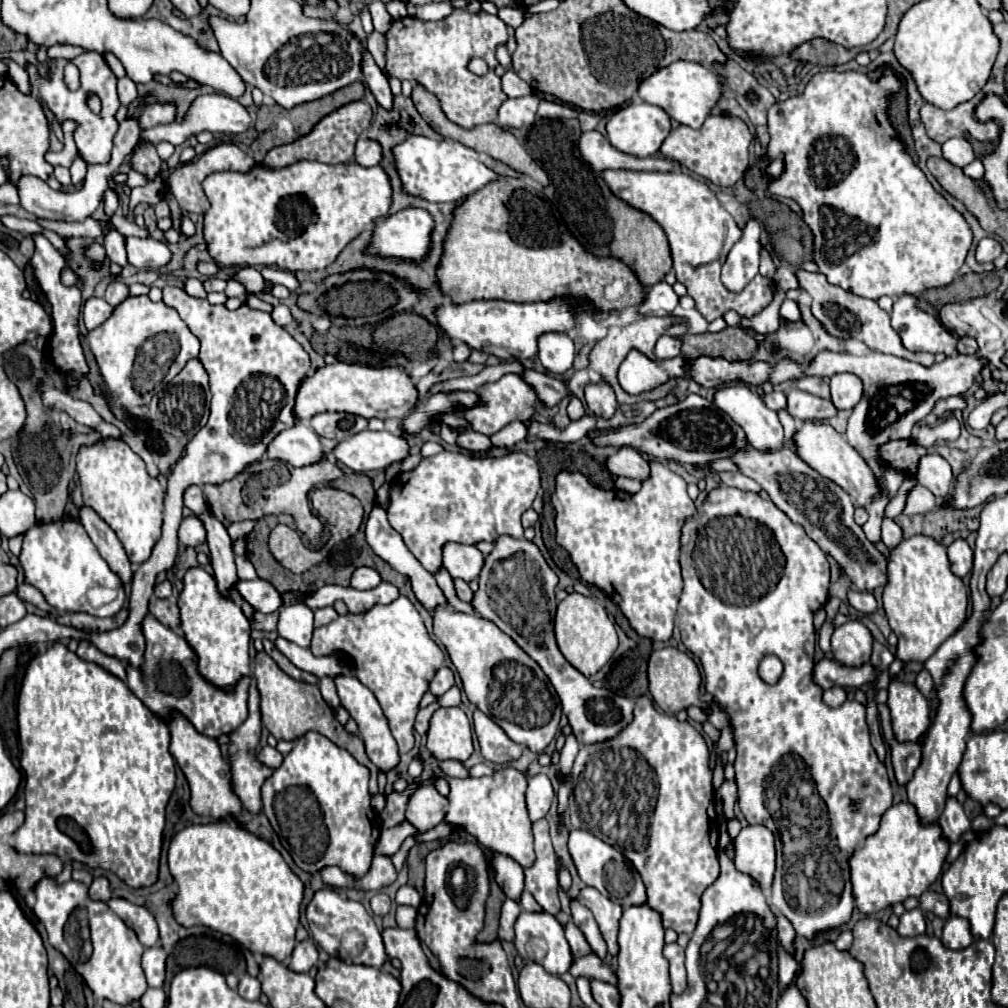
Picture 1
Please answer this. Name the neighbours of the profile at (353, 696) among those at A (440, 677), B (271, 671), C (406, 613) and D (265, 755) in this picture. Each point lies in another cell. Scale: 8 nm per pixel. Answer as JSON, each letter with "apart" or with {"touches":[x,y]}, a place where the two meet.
{"A":"apart","B":{"touches":[366,752]},"C":{"touches":[380,708]},"D":"apart"}

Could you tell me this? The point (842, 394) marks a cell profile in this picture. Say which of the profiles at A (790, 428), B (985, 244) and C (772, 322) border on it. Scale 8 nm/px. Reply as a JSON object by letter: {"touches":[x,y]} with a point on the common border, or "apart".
{"A":"apart","B":"apart","C":"apart"}

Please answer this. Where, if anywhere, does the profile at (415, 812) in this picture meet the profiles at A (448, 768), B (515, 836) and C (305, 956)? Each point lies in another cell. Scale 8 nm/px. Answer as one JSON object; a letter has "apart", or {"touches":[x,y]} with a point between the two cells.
{"A":"apart","B":{"touches":[447,808]},"C":"apart"}

